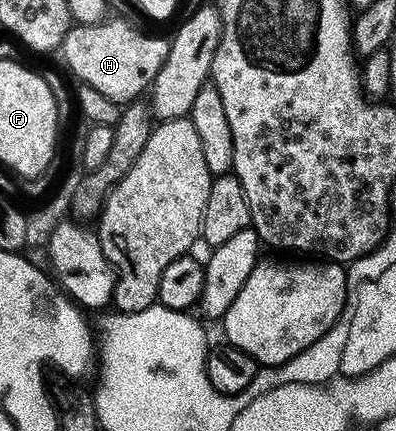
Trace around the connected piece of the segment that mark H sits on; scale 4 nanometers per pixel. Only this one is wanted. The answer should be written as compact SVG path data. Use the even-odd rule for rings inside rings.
M108 17L101 23L94 23L88 27L72 26L71 30L63 39L61 56L67 62L67 67L76 75L76 80L85 85L93 85L93 89L98 89L100 93L105 93L105 97L113 97L120 105L126 105L138 100L150 88L157 77L158 71L165 63L166 55L170 51L170 42L159 35L146 35L143 31L138 31L131 23L126 23L123 19Z

